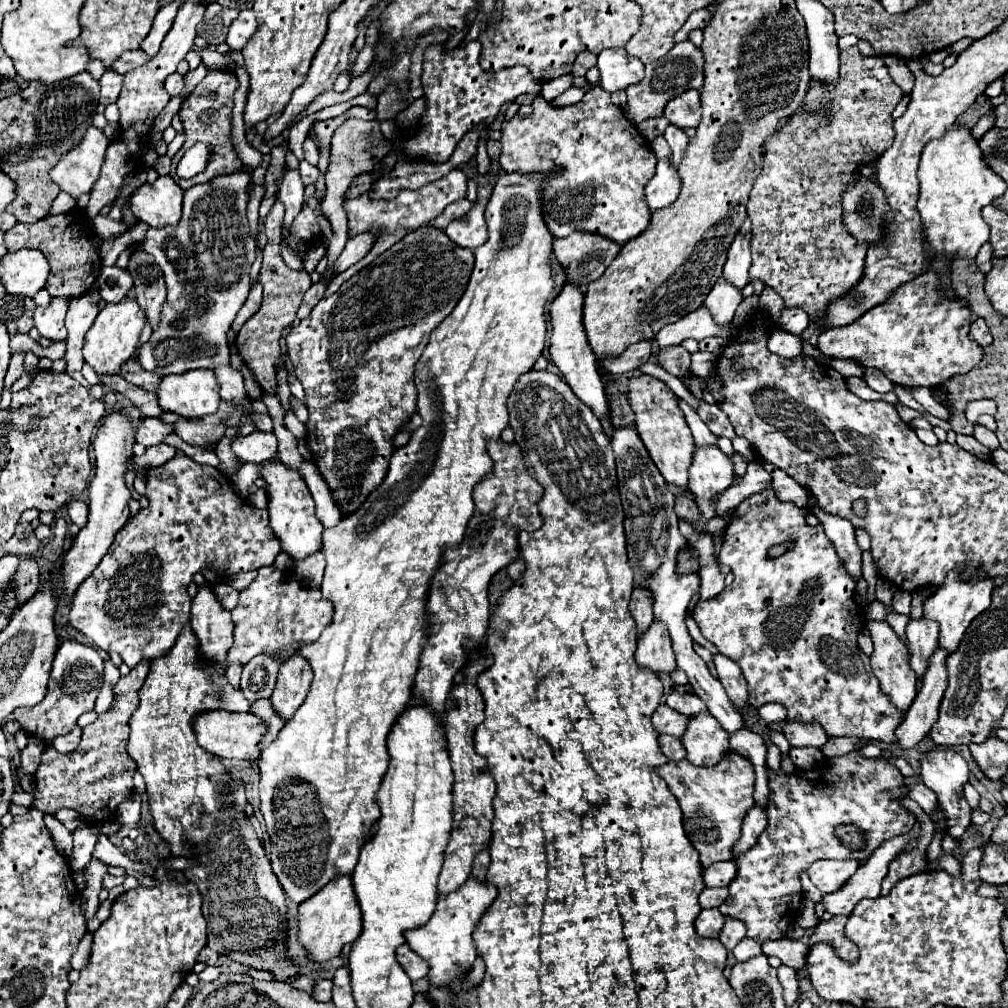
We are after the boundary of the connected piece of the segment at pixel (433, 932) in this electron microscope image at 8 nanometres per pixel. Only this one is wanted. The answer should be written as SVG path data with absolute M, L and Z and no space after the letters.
M469 876L461 888L437 898L437 908L425 926L405 932L407 944L421 958L425 958L427 964L431 966L429 982L433 982L437 986L445 986L451 980L455 980L463 970L473 966L475 956L477 956L477 948L475 948L471 934L473 934L475 924L479 922L481 914L491 906L491 902L495 898L497 898L495 886L483 884L477 878Z

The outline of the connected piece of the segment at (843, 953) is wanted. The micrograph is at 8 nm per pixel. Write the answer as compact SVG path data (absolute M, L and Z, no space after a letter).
M833 916L831 920L823 920L815 926L815 932L809 938L809 946L815 946L817 942L825 942L829 946L833 946L833 950L837 950L837 956L845 962L857 962L857 952L853 942L849 942L843 934L847 918L845 916Z

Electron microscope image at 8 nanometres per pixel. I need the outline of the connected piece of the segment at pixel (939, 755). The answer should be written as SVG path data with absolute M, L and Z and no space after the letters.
M953 750L927 752L925 758L921 760L921 778L923 778L923 784L937 794L939 806L945 810L945 822L949 822L947 834L951 838L961 838L961 834L971 824L971 808L963 798L963 784L969 780L969 768L965 758Z

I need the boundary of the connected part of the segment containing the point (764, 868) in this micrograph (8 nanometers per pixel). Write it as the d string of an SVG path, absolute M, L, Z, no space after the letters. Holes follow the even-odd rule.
M853 750L845 756L817 762L811 768L795 768L793 774L787 774L783 770L773 772L767 768L767 776L769 776L769 826L759 836L757 844L751 850L743 852L735 860L737 876L729 884L731 896L727 902L723 902L719 906L719 912L723 916L737 918L737 920L745 922L747 938L751 938L759 944L769 942L769 940L781 940L787 936L787 930L795 924L795 920L799 916L801 902L803 902L803 888L801 888L799 874L803 870L807 870L817 858L819 860L821 858L835 858L835 860L855 858L861 862L861 860L869 858L883 842L887 842L895 836L907 834L915 826L915 816L899 802L901 798L907 796L905 778L885 758L877 758L877 760L861 758L861 754L857 754L857 750ZM841 824L851 824L851 826L863 830L863 836L865 836L863 848L855 850L851 846L845 846L837 838L835 828Z

